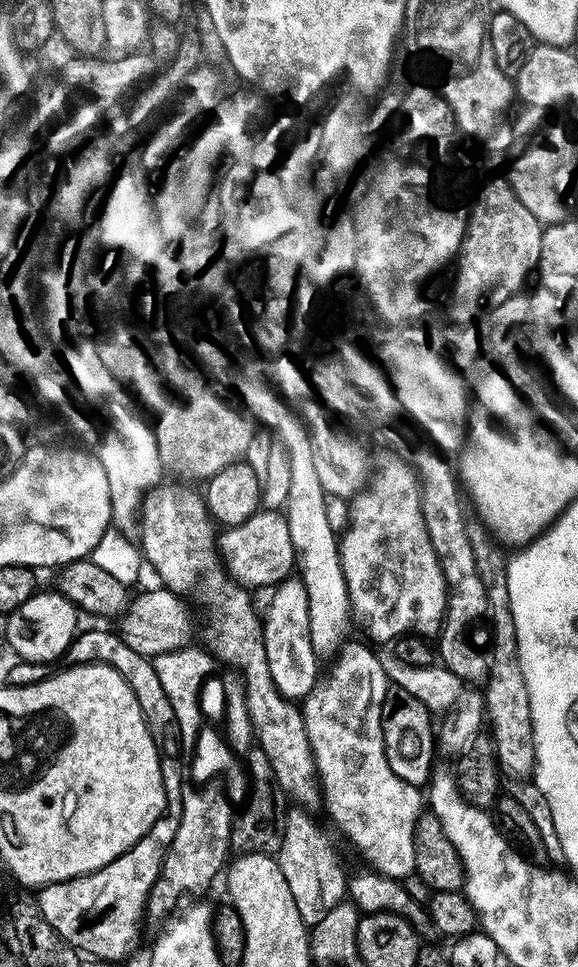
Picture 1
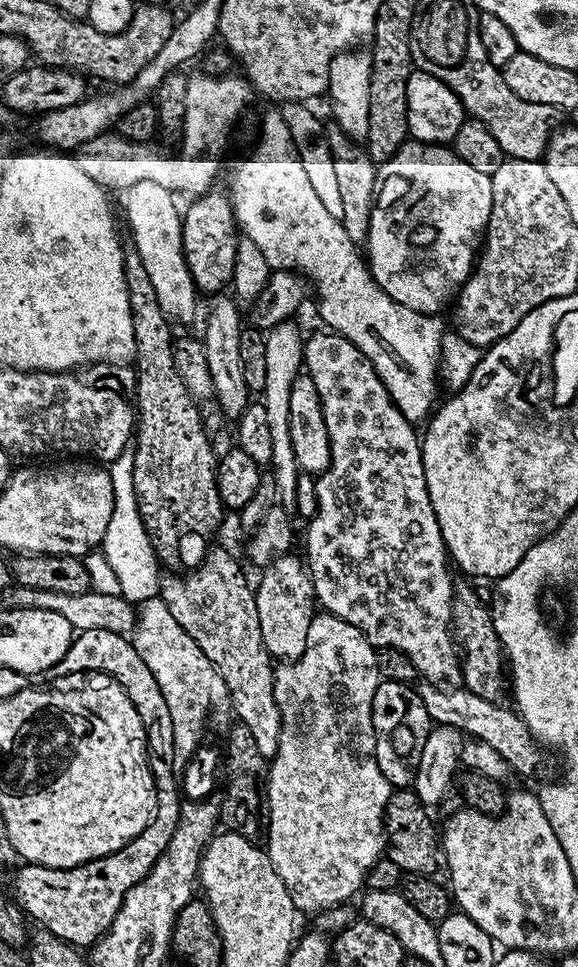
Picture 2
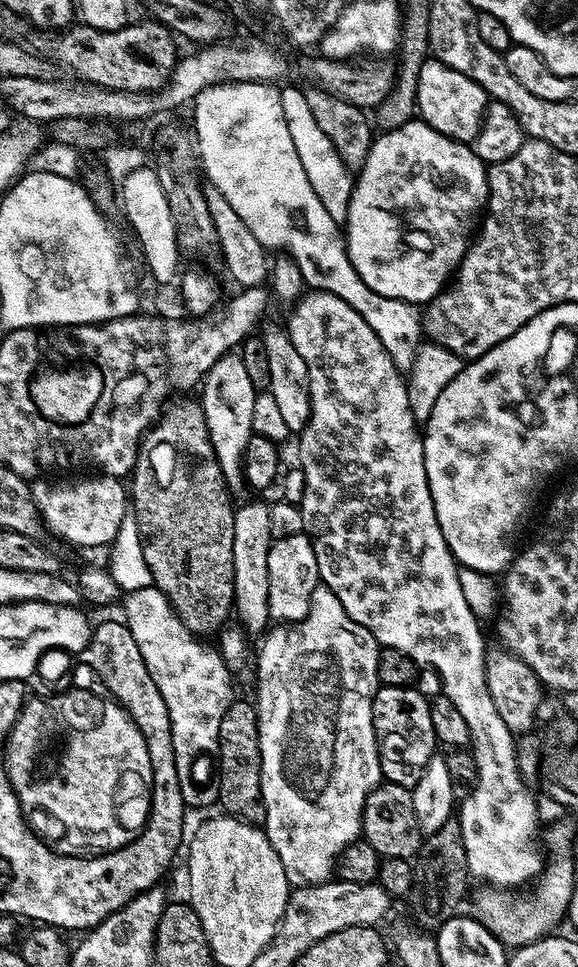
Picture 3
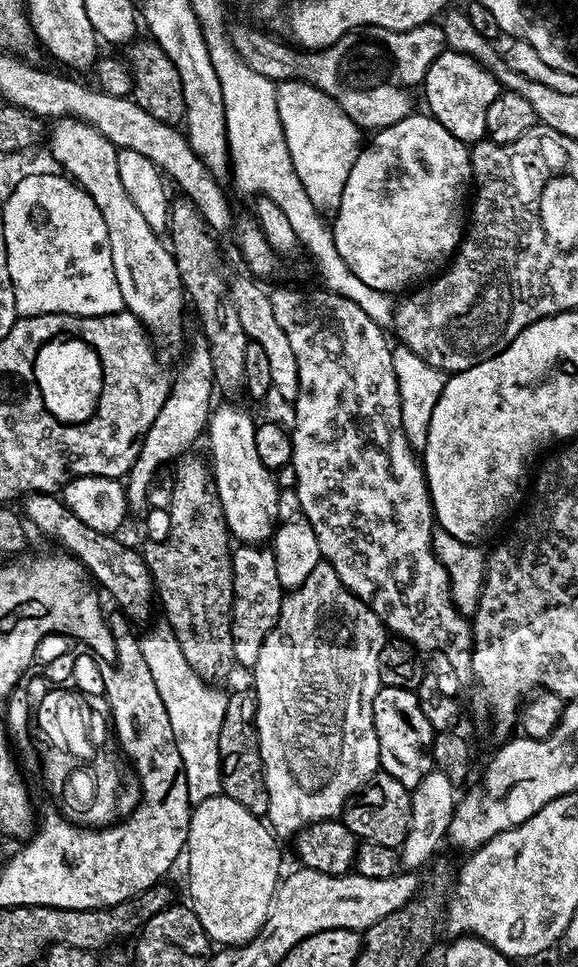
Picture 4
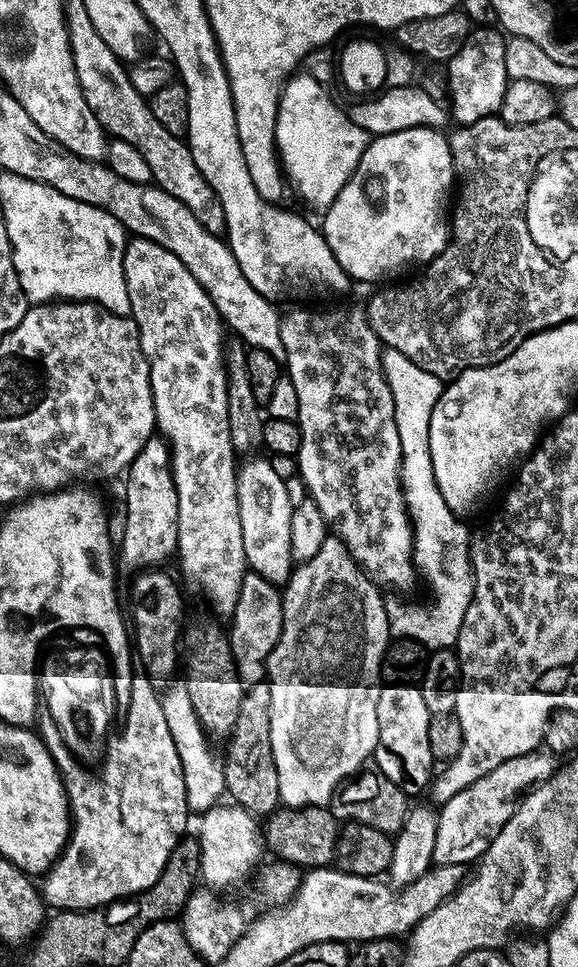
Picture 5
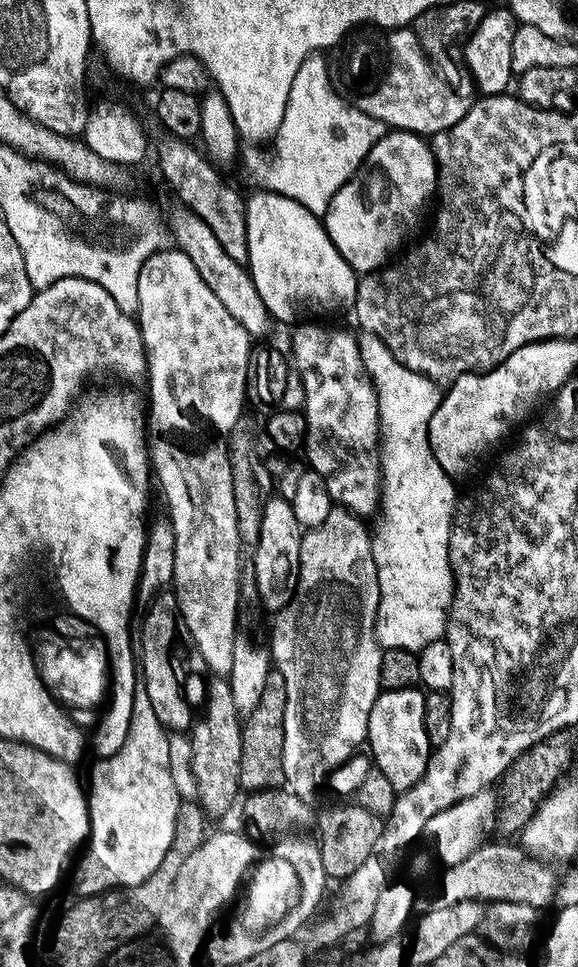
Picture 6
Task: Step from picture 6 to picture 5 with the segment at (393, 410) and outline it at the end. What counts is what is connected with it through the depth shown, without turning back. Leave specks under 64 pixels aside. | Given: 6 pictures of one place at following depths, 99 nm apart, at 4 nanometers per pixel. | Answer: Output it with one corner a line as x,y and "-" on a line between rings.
384,348
380,354
382,370
386,382
390,386
390,394
394,394
394,418
398,422
398,438
402,442
402,462
400,463
400,489
404,492
404,501
408,507
408,516
412,519
412,563
416,571
428,583
432,591
432,616
424,608
411,608
408,604
387,605
390,632
393,637
416,640
429,650
451,649
455,645
462,618
466,618
466,610
472,601
472,559
468,557
470,531
466,523
461,522
451,512
442,494
438,482
435,481
434,466
430,456
430,420
435,404
439,402
442,382
434,374
422,370
406,354
393,348

